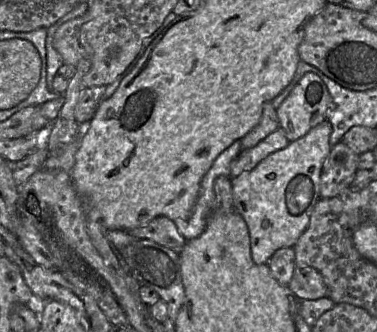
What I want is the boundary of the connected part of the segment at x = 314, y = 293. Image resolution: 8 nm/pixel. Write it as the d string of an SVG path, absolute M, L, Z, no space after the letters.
M296 267L288 287L302 300L315 300L328 295L328 287L321 273L311 267Z

